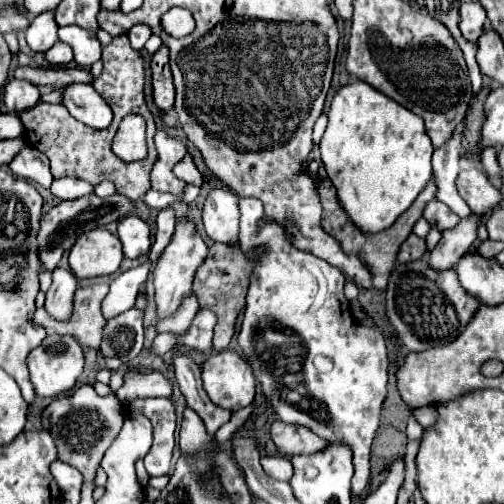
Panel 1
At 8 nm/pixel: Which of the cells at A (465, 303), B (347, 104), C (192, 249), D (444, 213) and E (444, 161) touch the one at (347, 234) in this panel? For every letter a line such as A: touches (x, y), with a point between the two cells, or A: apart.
A: touches (389, 276)
B: touches (380, 229)
C: apart
D: touches (426, 205)
E: touches (435, 185)

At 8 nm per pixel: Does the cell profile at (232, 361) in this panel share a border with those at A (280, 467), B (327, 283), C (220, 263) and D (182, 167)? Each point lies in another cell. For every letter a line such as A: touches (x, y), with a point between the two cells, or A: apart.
A: apart
B: touches (250, 366)
C: touches (220, 350)
D: apart

